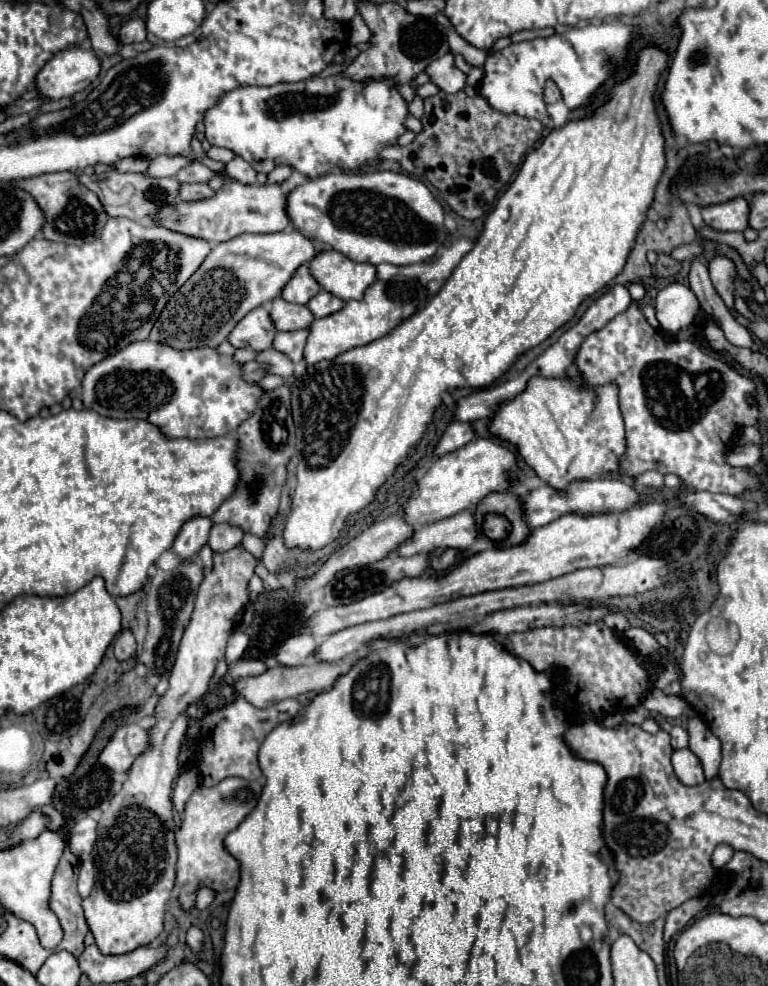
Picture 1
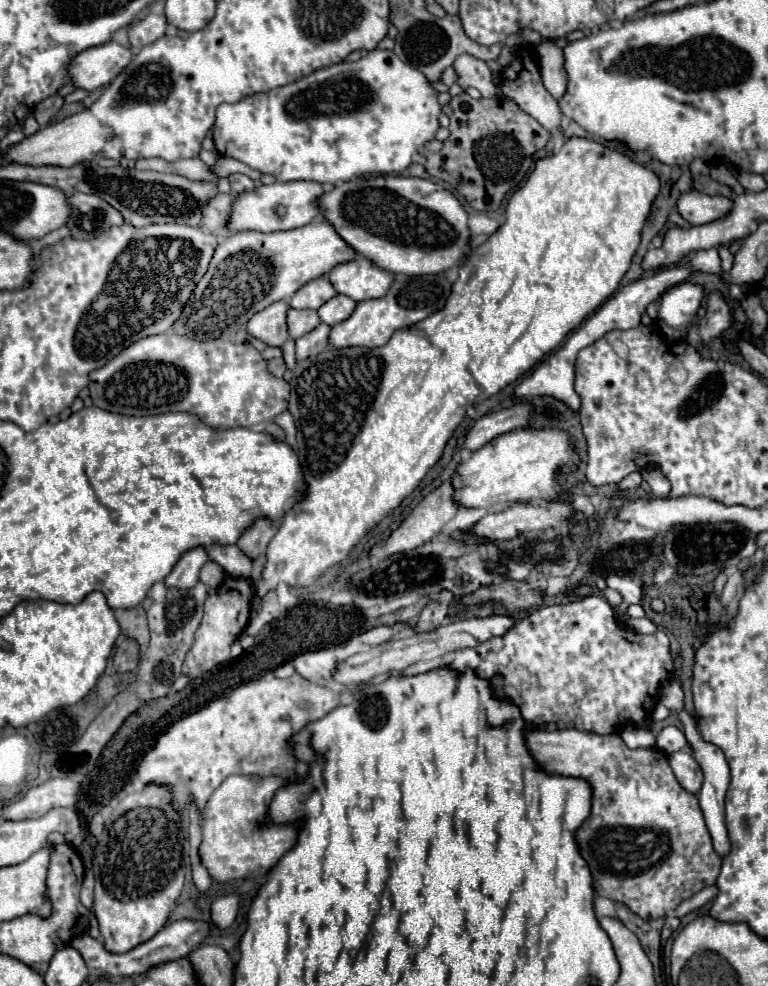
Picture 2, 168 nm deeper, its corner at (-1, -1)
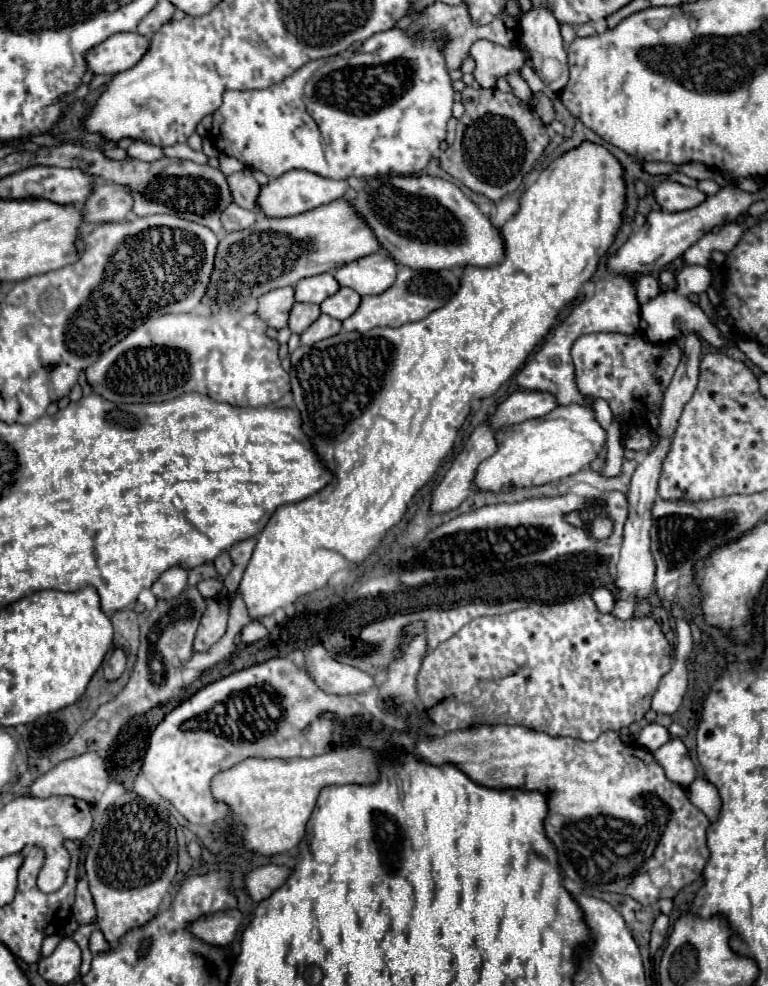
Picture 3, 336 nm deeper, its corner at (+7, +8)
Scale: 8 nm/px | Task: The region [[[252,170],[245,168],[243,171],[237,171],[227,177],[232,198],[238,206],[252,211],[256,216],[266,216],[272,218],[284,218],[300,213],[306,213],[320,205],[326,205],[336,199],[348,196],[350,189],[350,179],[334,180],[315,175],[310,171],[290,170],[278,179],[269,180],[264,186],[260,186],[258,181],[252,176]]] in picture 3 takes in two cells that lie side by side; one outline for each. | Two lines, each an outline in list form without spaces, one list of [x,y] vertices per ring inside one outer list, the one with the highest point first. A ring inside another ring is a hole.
[[[245,168],[243,171],[229,175],[227,181],[232,190],[234,202],[247,211],[252,211],[256,216],[261,216],[263,211],[257,203],[257,195],[260,194],[261,186],[252,175],[252,170]]]
[[[290,170],[278,179],[269,180],[267,184],[261,186],[260,194],[257,195],[258,206],[263,211],[263,216],[272,218],[284,218],[300,213],[306,213],[320,205],[326,205],[336,199],[348,196],[351,183],[350,179],[334,180],[315,175],[310,171]]]

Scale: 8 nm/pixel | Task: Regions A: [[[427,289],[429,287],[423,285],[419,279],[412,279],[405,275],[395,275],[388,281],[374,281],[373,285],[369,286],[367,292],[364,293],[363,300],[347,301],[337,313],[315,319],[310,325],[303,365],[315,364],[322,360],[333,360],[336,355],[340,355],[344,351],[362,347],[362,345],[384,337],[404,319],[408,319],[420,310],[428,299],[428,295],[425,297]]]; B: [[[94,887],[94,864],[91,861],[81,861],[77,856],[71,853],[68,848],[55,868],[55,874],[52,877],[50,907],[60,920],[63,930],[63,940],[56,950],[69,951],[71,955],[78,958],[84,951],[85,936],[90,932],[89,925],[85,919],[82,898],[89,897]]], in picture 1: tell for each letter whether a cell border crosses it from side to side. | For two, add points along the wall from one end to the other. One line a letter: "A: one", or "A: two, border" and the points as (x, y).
A: one
B: two, border (81, 861), (78, 864), (77, 870), (77, 891), (81, 898)

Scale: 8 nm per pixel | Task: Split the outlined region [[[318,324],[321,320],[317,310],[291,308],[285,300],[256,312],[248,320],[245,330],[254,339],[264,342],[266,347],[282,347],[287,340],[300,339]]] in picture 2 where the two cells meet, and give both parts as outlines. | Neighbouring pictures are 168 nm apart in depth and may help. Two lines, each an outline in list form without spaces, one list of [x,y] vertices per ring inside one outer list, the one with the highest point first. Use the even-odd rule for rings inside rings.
[[[288,300],[274,303],[271,307],[256,312],[248,320],[245,330],[254,339],[264,342],[266,347],[282,347],[290,339],[286,321],[288,309]]]
[[[291,307],[287,310],[286,321],[290,339],[295,341],[321,324],[317,310]]]

